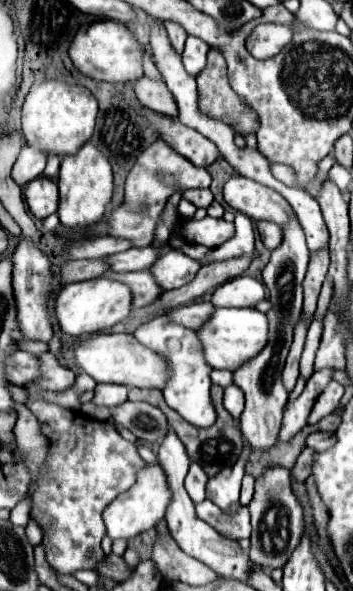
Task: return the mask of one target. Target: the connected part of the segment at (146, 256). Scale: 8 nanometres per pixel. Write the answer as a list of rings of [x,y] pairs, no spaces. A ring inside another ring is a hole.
[[[129,248],[121,254],[109,256],[109,264],[113,272],[131,272],[131,270],[147,270],[159,258],[159,248]]]

